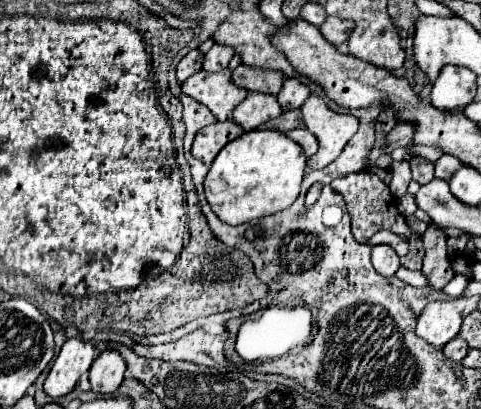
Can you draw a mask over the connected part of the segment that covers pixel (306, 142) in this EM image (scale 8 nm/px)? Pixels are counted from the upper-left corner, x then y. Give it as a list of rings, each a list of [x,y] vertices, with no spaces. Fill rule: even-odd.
[[[306,128],[290,130],[290,132],[286,132],[286,136],[290,136],[292,140],[296,140],[296,142],[302,146],[302,150],[304,150],[304,154],[306,154],[308,158],[314,156],[314,152],[318,150],[318,138],[316,138],[312,132],[308,132]]]

